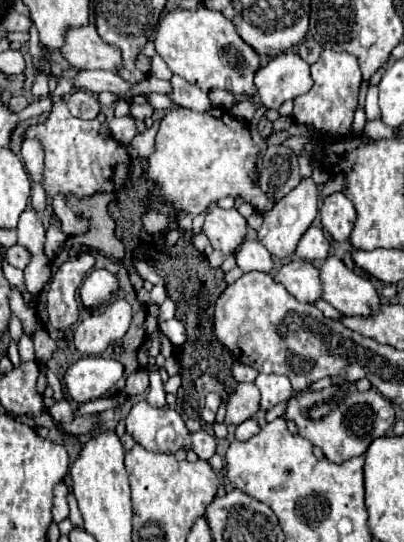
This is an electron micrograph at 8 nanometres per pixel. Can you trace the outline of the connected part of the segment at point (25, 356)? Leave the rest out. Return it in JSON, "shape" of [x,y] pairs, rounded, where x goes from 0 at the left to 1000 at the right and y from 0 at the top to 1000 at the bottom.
{"shape":[[[54,618],[50,633],[45,633],[45,648],[50,648],[54,666],[89,666],[89,659],[84,659],[84,637],[79,637],[74,618]]]}

